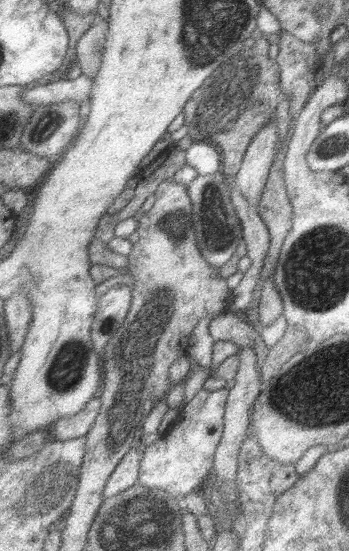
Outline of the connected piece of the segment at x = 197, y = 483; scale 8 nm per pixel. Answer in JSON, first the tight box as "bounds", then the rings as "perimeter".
{"bounds":[138,393,228,499],"perimeter":[[[198,393],[190,405],[178,415],[172,431],[164,435],[158,443],[142,449],[142,475],[138,485],[148,489],[170,491],[178,499],[186,499],[190,493],[202,489],[208,479],[212,479],[212,469],[216,465],[216,453],[224,439],[224,417],[226,417],[226,397],[228,393]]]}

